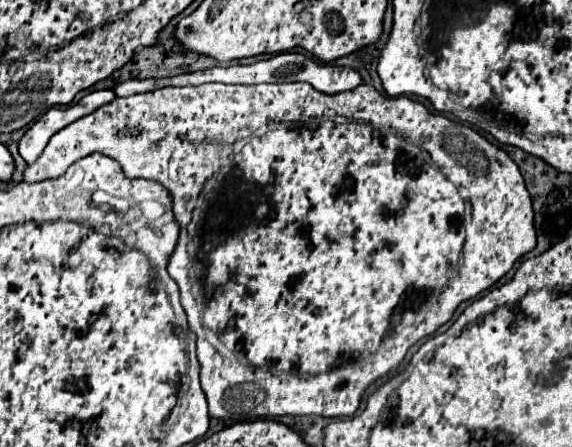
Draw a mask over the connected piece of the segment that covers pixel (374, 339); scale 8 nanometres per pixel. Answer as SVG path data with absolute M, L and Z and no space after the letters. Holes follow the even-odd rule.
M206 83L206 85L198 85L198 87L162 87L162 89L154 89L154 91L142 93L142 95L118 97L118 99L114 99L112 103L108 103L108 105L96 109L94 113L90 113L90 115L86 115L86 117L74 121L72 125L64 127L62 131L58 131L58 133L50 139L50 143L46 145L42 157L40 157L36 163L28 165L28 169L26 169L26 173L24 173L24 181L26 181L26 183L40 183L40 181L44 181L44 179L56 179L56 177L64 175L66 169L68 169L72 163L76 163L78 159L82 159L82 157L86 157L86 155L90 155L90 153L102 153L102 155L106 155L106 157L118 161L120 167L122 167L122 171L124 171L128 177L144 177L144 179L158 181L158 183L170 193L170 197L172 197L172 211L174 211L176 223L180 225L180 233L179 240L176 243L176 247L174 247L174 255L170 255L168 273L170 273L170 277L178 283L180 301L182 301L182 307L184 307L184 311L186 311L186 315L188 315L190 331L196 335L198 361L200 361L200 381L202 381L202 389L204 389L206 399L208 399L210 417L216 417L216 419L250 421L250 419L268 417L268 415L270 415L270 417L278 417L278 415L350 417L350 415L354 415L354 413L358 411L360 401L362 401L364 393L368 391L368 387L374 385L380 377L386 377L390 371L396 371L412 345L416 345L420 339L432 335L438 327L442 327L444 323L448 323L462 301L474 299L478 293L490 289L496 281L500 281L500 279L514 267L514 263L516 263L522 255L530 253L530 251L536 247L536 229L534 229L532 199L530 199L530 193L528 193L528 189L526 189L526 185L524 185L524 177L520 175L518 165L508 157L506 151L502 151L500 147L492 145L484 135L480 135L480 133L474 131L472 127L462 125L462 123L458 123L458 121L450 121L448 117L444 117L444 115L440 115L440 113L430 113L430 111L426 109L426 105L420 103L420 101L414 101L414 99L408 99L408 97L386 97L386 95L378 93L372 85L366 85L366 83L358 85L354 91L344 91L344 93L338 93L338 95L322 95L320 91L314 91L314 87L310 87L310 85L306 85L306 83L282 83L282 85L224 85L224 83ZM306 117L310 117L310 119L324 119L324 121L320 121L318 127L312 129L312 127L306 125L308 121L300 123L300 121L306 119ZM336 117L342 117L344 123L336 123L336 121L334 121ZM460 195L472 205L472 217L470 217L470 221L466 223L466 231L464 231L464 209L466 209L466 201L464 201ZM196 205L202 205L202 209L198 209L198 213L196 213L198 223L202 223L202 219L206 219L206 223L208 223L208 219L210 219L210 225L208 225L208 227L206 227L204 223L202 223L200 227L198 227L198 223L196 223L196 225L192 223L192 219L194 219L194 217L192 217L192 211L196 209ZM186 253L190 253L190 271L186 269L186 261L188 261L188 259L186 259Z

